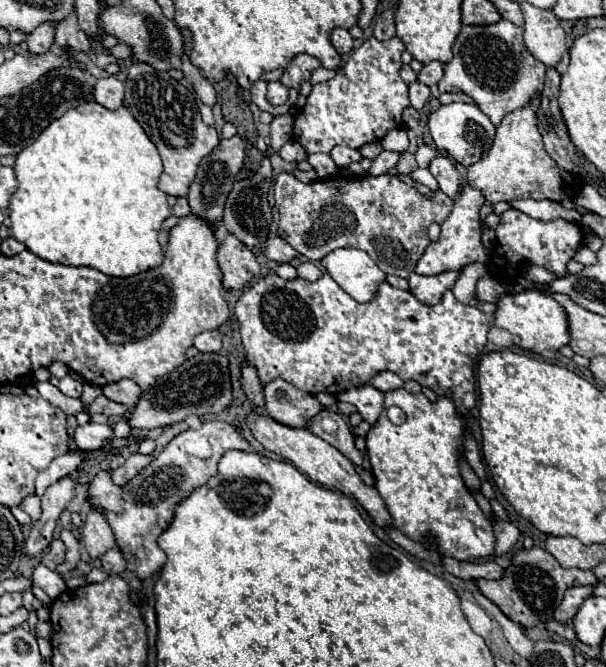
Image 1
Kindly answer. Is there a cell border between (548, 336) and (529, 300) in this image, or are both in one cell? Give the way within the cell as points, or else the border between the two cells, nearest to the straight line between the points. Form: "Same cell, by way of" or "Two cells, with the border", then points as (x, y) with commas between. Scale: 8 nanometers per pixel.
Same cell, by way of (542, 316)

